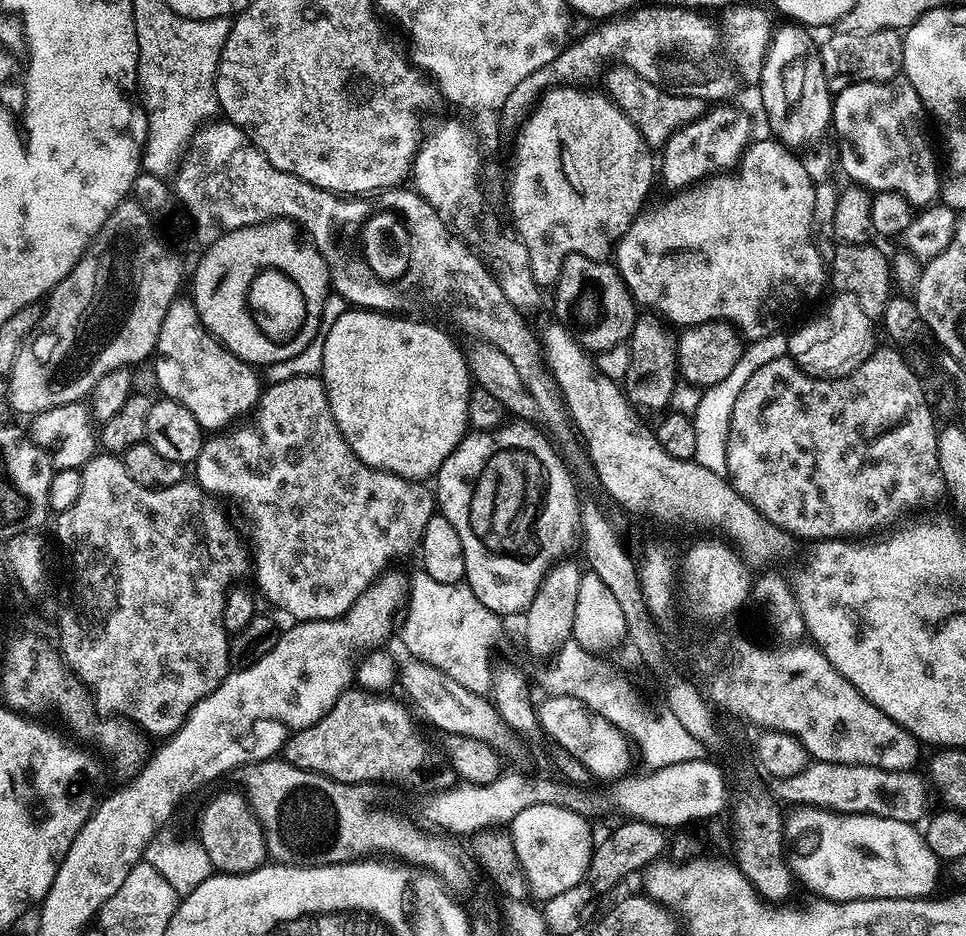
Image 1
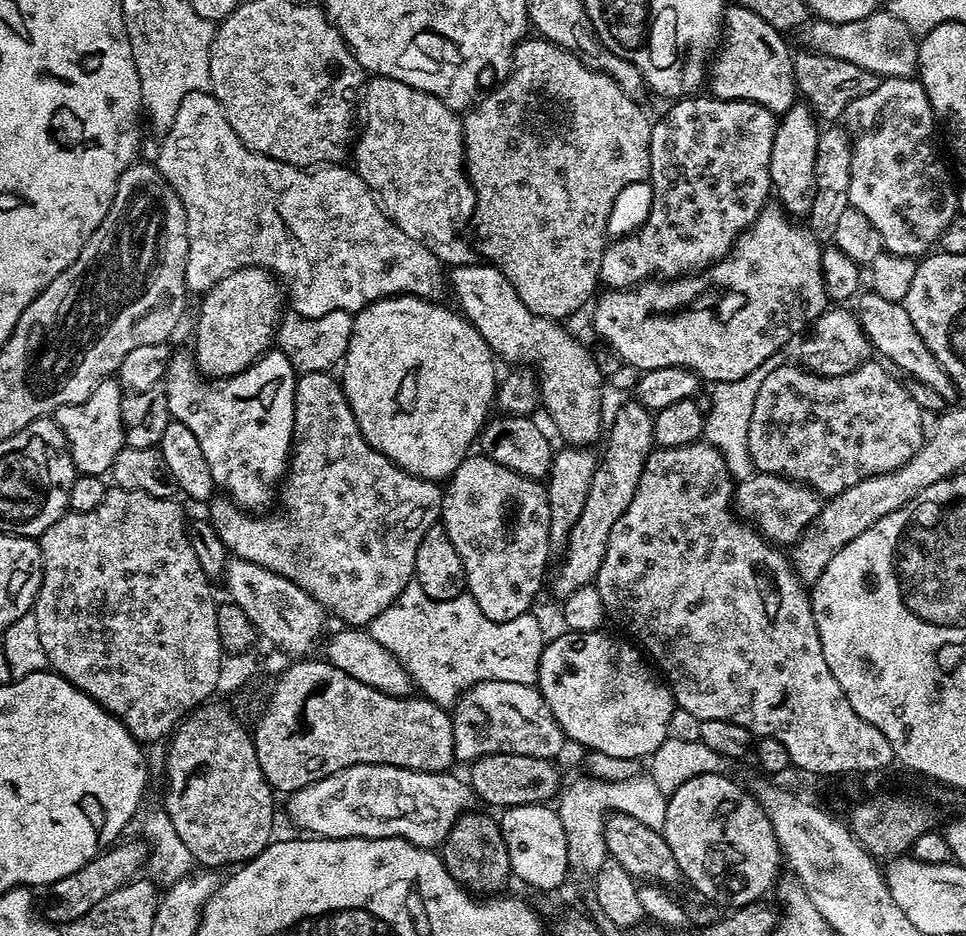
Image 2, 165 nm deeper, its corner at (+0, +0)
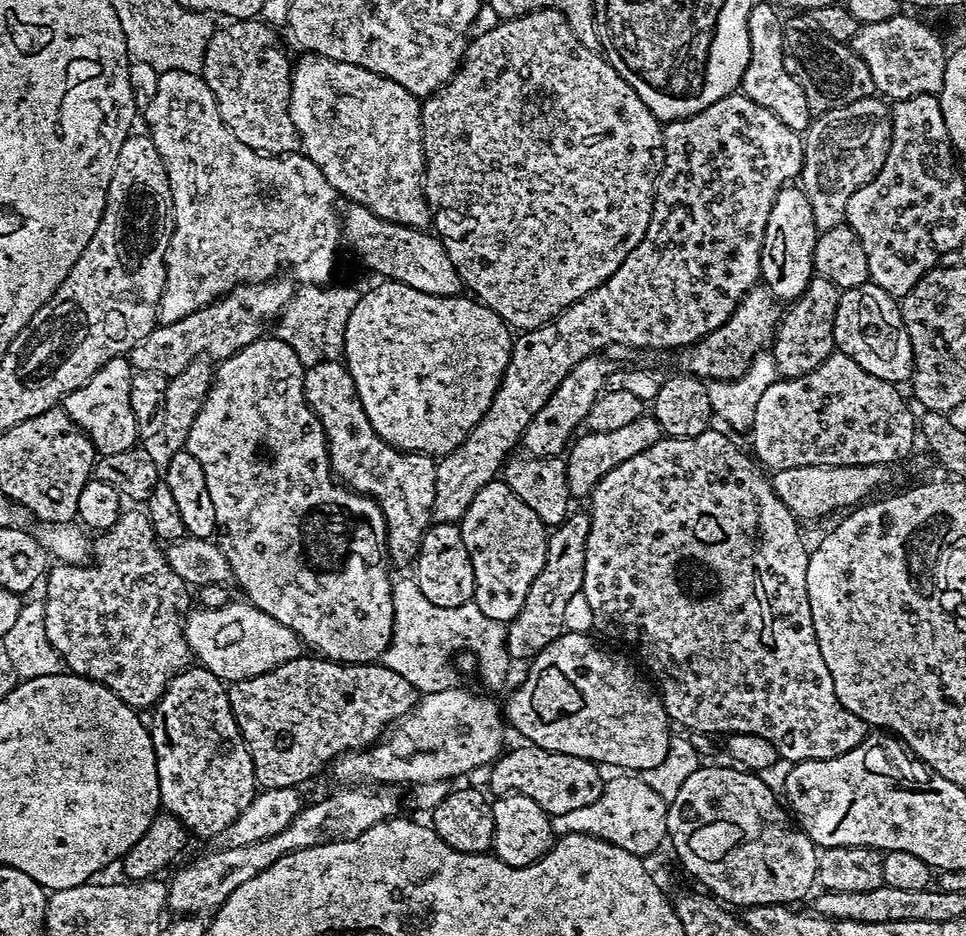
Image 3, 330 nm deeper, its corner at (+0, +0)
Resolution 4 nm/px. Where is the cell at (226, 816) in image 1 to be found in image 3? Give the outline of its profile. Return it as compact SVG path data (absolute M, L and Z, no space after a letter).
M189 666L166 686L150 715L163 811L178 818L193 837L211 841L250 806L258 791L254 762L232 713L228 688L210 670Z

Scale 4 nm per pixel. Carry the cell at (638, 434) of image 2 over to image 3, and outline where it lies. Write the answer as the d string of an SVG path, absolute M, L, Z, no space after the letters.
M584 510L573 511L562 523L555 525L549 531L546 562L542 570L538 570L538 578L534 578L534 586L530 586L526 602L522 602L522 610L518 610L518 614L507 625L508 655L513 661L531 661L542 649L550 646L550 642L564 635L562 617L566 605L584 586L586 538L589 534L590 518Z

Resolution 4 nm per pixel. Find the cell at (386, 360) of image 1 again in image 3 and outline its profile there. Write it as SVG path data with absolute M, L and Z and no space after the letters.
M384 280L377 288L365 291L361 295L358 306L350 310L350 322L346 322L346 338L344 339L343 363L348 365L350 374L354 378L354 386L358 390L358 398L362 402L362 410L366 410L366 418L370 418L370 426L390 446L399 448L401 452L421 452L424 456L439 458L450 454L478 426L482 414L490 406L494 394L500 389L500 379L504 376L506 362L512 353L513 333L510 331L504 319L494 310L490 310L485 304L468 294L458 296L435 296L434 294L422 294L422 290L414 290L414 286L400 284L397 280Z

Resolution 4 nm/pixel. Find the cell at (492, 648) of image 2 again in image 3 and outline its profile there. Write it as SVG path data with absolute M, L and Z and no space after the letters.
M397 579L392 586L392 605L394 606L394 622L392 623L392 637L382 657L382 663L387 668L394 670L394 674L402 674L410 686L414 686L417 693L437 692L443 688L453 687L452 668L448 663L455 652L469 652L476 656L476 668L480 671L480 680L488 688L500 688L508 680L508 630L501 621L494 618L486 618L482 610L473 602L447 608L446 606L434 606L422 590L418 590L415 579Z

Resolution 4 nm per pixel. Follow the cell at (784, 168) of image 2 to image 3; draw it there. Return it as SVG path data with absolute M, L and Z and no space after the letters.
M785 186L770 206L770 218L766 218L760 251L760 280L777 301L797 300L802 290L806 290L806 286L812 281L817 235L814 214L810 210L810 198L806 198L803 187Z

